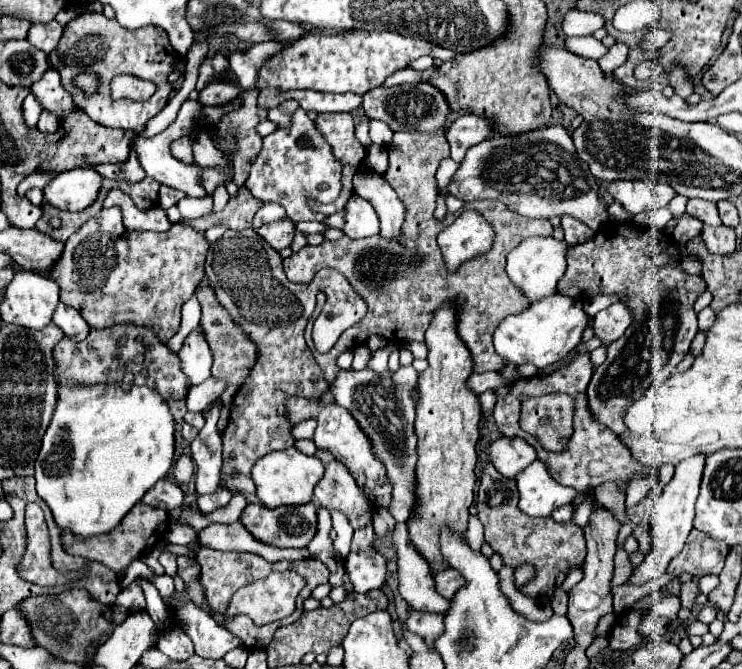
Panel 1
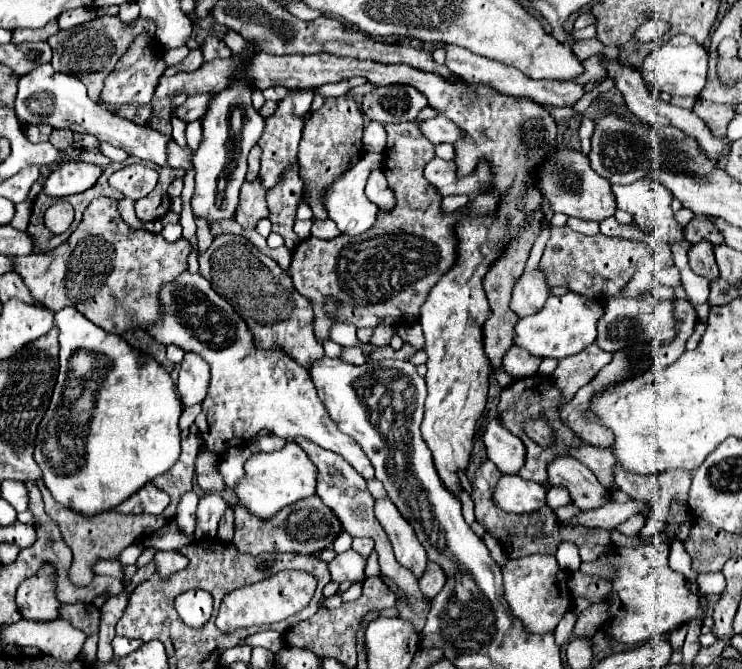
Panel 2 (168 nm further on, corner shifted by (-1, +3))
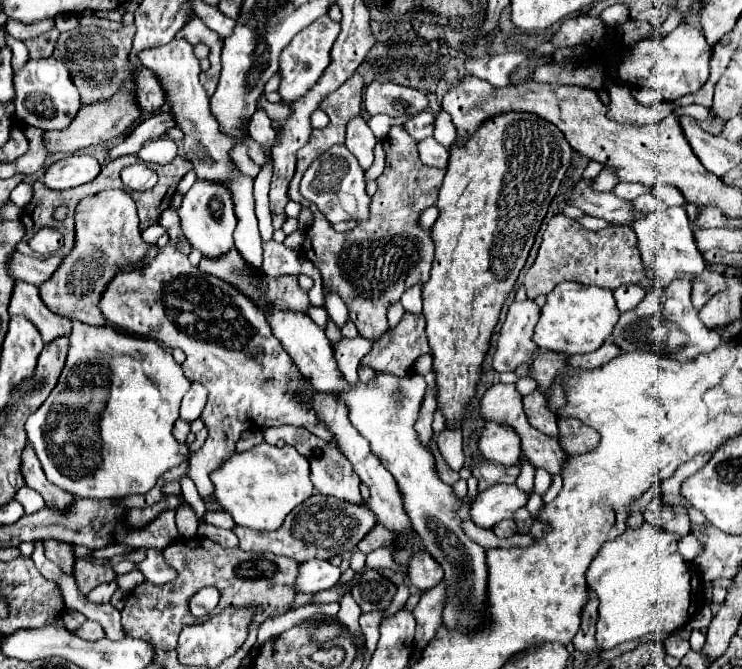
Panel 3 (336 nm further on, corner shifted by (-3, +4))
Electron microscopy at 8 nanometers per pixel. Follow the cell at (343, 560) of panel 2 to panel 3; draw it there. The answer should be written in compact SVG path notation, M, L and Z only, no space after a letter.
M311 559L299 567L295 587L299 593L317 593L335 587L339 577L341 577L339 567L333 567L329 561L323 559Z

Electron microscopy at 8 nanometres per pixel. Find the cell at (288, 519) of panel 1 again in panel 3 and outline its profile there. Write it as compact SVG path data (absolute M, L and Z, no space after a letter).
M313 493L307 501L303 501L303 505L297 505L287 515L277 531L255 531L239 525L235 525L233 531L239 537L239 549L243 551L269 551L305 563L315 557L331 559L335 555L351 553L375 523L375 515L371 513L371 509L367 509L367 505L351 505L335 497Z

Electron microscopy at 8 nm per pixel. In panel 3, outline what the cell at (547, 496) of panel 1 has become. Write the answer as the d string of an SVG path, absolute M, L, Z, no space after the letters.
M515 483L493 485L477 495L475 505L471 507L471 521L479 527L491 529L503 519L513 519L515 511L527 505L527 499L529 493L521 491Z

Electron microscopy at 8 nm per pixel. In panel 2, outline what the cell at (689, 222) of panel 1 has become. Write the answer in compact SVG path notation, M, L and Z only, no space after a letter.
M699 242L695 246L691 246L693 250L689 250L689 266L695 274L705 276L709 282L715 282L719 278L719 268L715 264L715 256L713 256L713 246L709 242Z

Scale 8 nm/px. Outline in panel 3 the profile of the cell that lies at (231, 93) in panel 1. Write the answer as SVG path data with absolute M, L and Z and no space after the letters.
M157 111L157 113L153 113L151 117L147 117L145 121L141 121L125 141L117 143L117 145L111 149L109 157L121 157L121 155L137 153L145 141L163 137L163 135L167 133L167 129L171 129L171 127L177 127L175 117L173 117L169 111L167 111L167 113Z

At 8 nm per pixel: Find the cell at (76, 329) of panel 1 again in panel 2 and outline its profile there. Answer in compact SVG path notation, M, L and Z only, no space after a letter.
M71 306L55 314L55 324L61 330L59 376L51 404L37 428L35 462L43 470L43 482L57 502L93 516L121 504L177 462L181 454L181 436L177 426L181 400L169 372L151 354L131 346L117 334L101 330Z

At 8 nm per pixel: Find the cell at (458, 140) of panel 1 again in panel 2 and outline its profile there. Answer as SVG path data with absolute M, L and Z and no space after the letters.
M443 116L423 120L419 126L421 126L421 134L425 134L425 138L429 138L429 142L433 142L433 144L441 144L441 142L453 144L461 138L461 130Z

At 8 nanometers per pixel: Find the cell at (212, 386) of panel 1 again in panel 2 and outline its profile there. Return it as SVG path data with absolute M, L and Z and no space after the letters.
M199 404L199 406L191 406L191 408L185 408L183 414L181 414L181 418L179 418L179 430L189 428L199 412L201 412L201 404Z

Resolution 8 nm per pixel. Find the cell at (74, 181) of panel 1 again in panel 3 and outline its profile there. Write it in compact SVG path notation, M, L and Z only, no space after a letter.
M67 155L55 161L43 175L43 183L49 189L63 191L93 181L101 171L101 165L91 155Z

